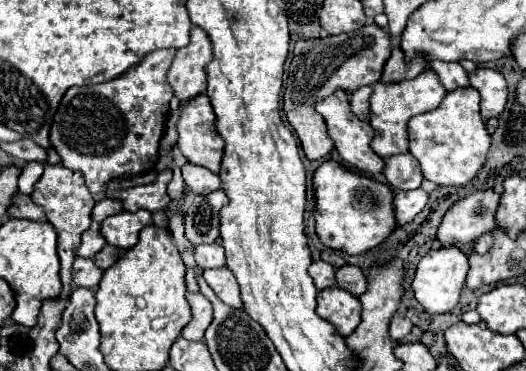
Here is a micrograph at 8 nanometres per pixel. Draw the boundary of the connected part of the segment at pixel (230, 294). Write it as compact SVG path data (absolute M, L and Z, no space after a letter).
M222 266L222 268L210 268L204 270L204 280L208 282L208 286L216 292L216 296L226 302L232 308L240 308L242 300L240 300L240 288L238 282L234 278L234 274Z

